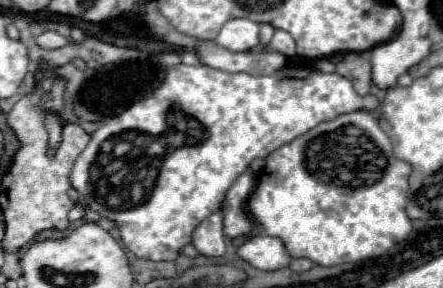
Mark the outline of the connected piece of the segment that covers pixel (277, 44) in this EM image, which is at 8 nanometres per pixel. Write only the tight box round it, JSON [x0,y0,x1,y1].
[271,29,295,57]

